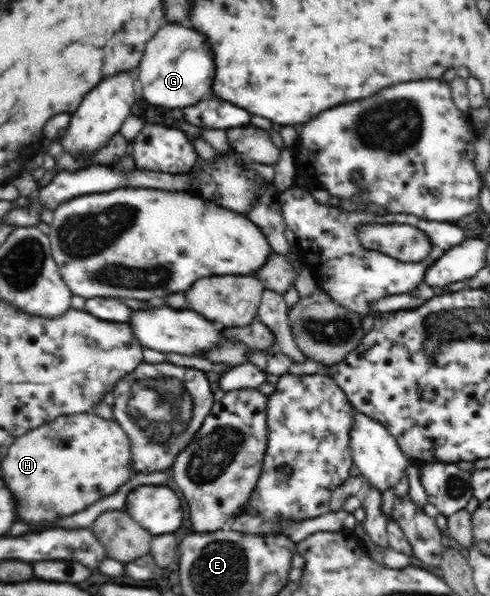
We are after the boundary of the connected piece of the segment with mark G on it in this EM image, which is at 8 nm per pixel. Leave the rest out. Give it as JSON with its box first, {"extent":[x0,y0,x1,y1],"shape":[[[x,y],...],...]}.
{"extent":[138,23,212,108],"shape":[[[166,23],[160,27],[156,34],[145,44],[142,62],[138,65],[139,80],[142,82],[144,98],[154,106],[166,106],[166,108],[186,108],[196,102],[200,102],[206,94],[212,90],[212,52],[204,48],[204,40],[200,40],[200,34],[192,28],[178,26],[178,23]]]}

